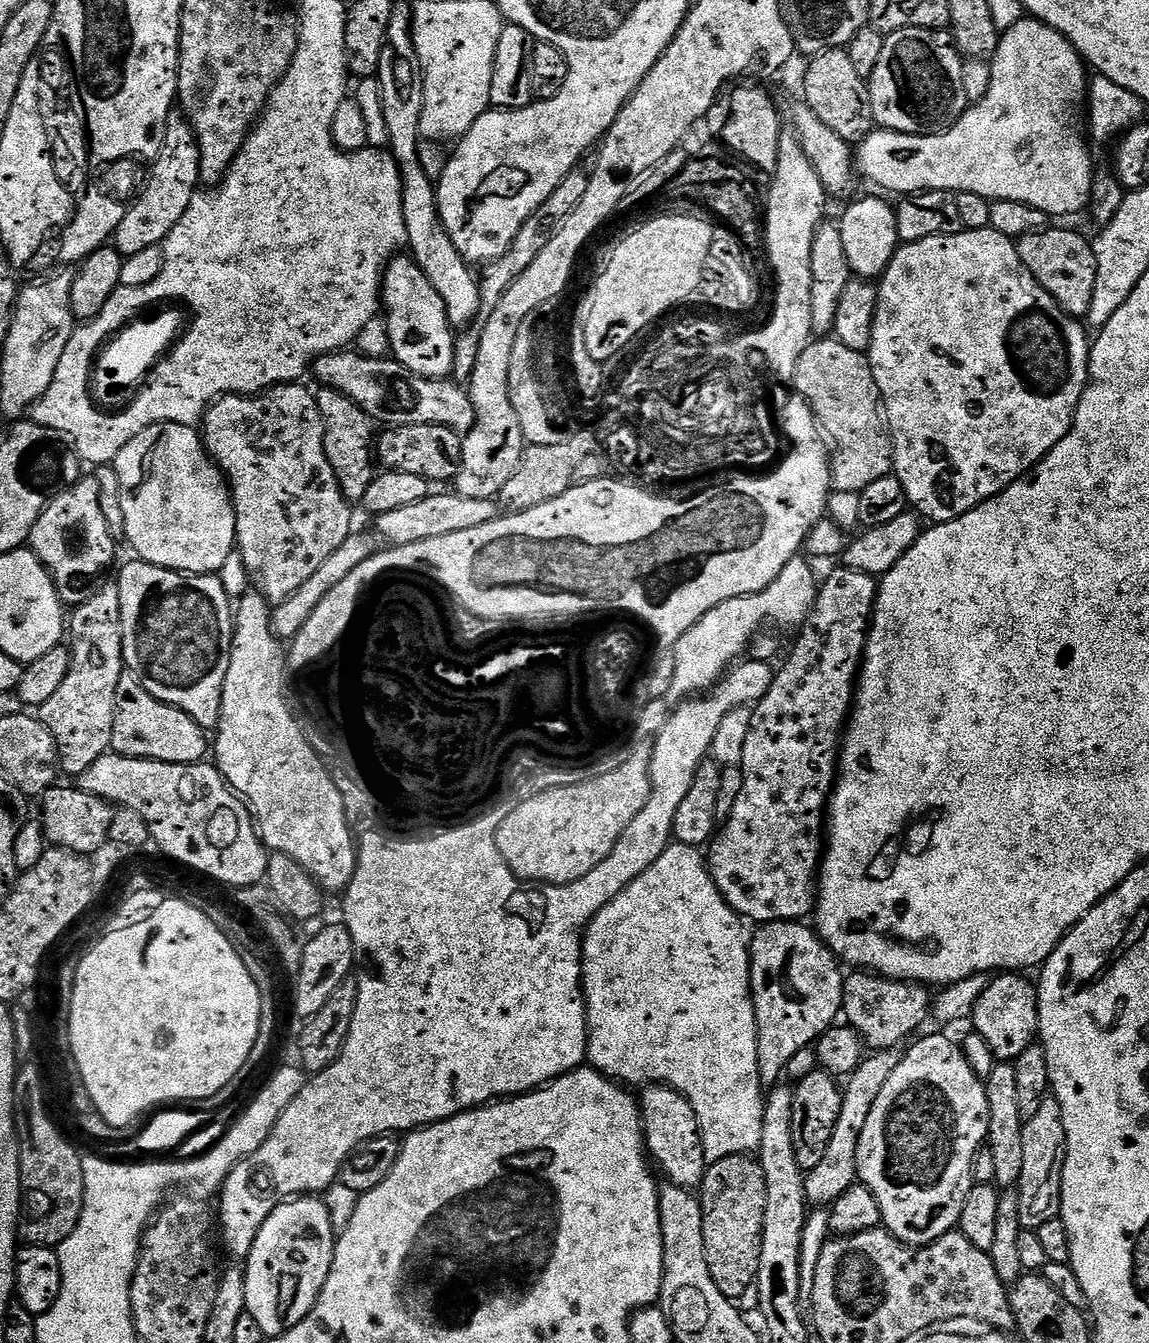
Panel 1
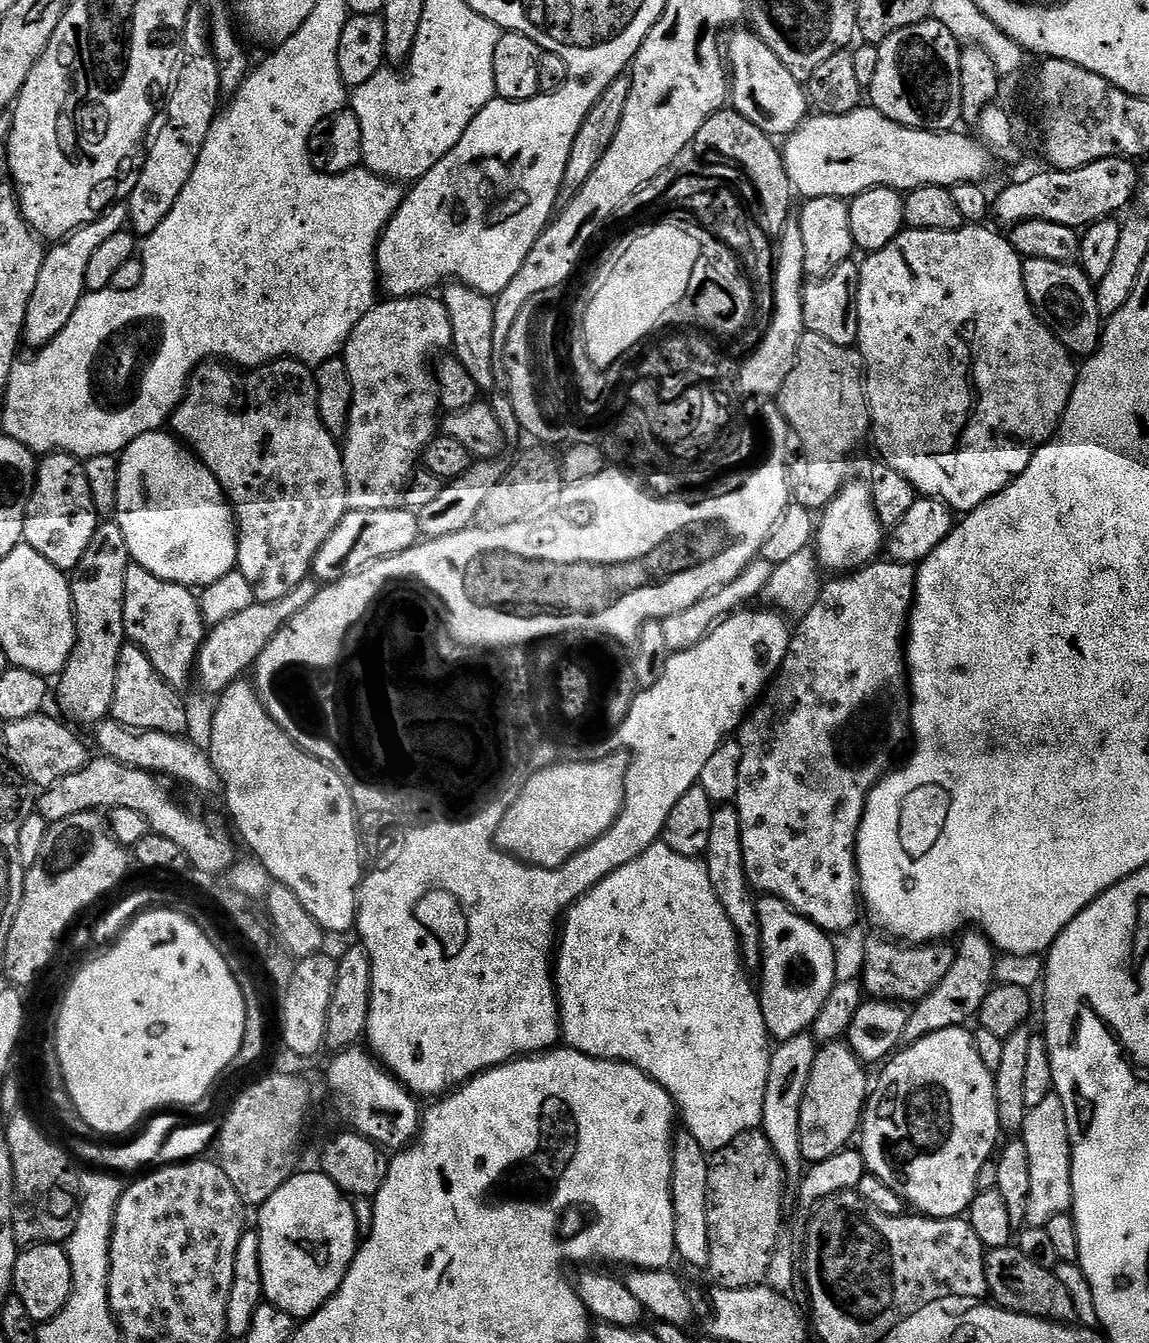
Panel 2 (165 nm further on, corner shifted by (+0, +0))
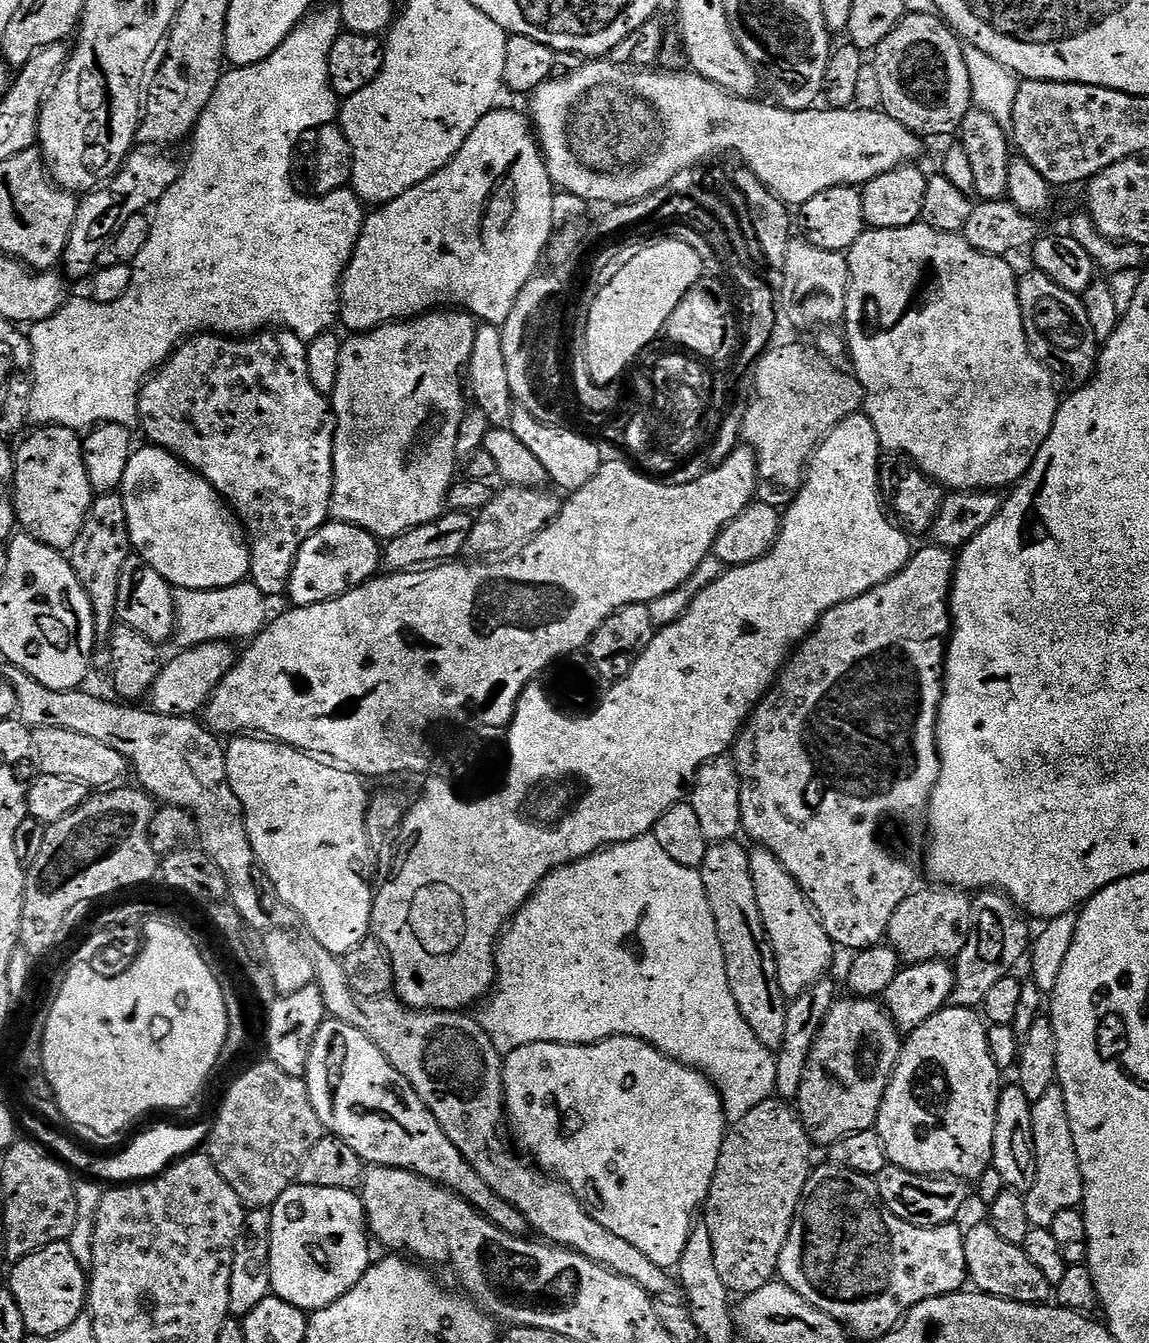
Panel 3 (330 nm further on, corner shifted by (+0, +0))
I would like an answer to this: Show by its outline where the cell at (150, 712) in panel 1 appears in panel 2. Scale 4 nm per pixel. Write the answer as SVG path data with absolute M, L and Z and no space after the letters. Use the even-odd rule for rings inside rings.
M125 642L118 658L118 674L114 678L114 702L111 719L138 732L161 732L183 736L188 728L188 708L181 693L166 683L162 674L154 670L154 662L136 644Z

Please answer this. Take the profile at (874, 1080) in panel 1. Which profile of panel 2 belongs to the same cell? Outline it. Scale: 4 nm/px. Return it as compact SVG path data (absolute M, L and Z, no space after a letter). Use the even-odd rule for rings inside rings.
M979 930L965 931L959 940L960 944L955 945L954 966L950 966L946 978L942 978L942 982L938 982L938 986L934 986L934 990L930 990L926 998L915 1001L913 1008L916 1009L908 1012L904 1034L904 1040L908 1044L918 1042L923 1036L934 1034L938 1030L965 1027L969 1023L967 1020L975 1021L980 1015L982 1002L986 1002L986 994L990 994L994 986L998 952L992 941Z

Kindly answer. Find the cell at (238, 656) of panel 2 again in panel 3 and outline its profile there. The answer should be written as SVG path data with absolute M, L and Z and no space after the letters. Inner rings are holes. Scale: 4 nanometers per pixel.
M219 640L203 644L197 648L185 648L177 651L177 656L172 661L161 667L158 678L152 684L150 693L151 711L167 716L190 716L205 711L208 700L212 693L226 678L226 674L235 666L238 659L238 652L235 652L231 643Z

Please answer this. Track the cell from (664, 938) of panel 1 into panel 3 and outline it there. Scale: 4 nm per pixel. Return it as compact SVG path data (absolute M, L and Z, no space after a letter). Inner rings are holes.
M655 835L639 836L630 842L611 844L601 852L590 854L573 864L561 864L534 890L532 897L520 907L506 931L496 945L496 982L492 985L486 1003L479 1009L478 1019L482 1030L494 1042L494 1050L507 1054L534 1042L555 1044L601 1044L615 1036L638 1038L654 1046L671 1060L677 1060L687 1068L694 1068L707 1076L712 1087L720 1093L724 1103L724 1114L729 1121L746 1118L754 1106L773 1099L776 1090L776 1058L773 1049L758 1042L758 1034L746 1026L734 994L730 994L730 978L726 978L726 958L722 954L722 942L718 942L718 926L714 926L714 914L710 914L710 902L706 898L706 886L695 868L678 866L662 846L658 846Z

